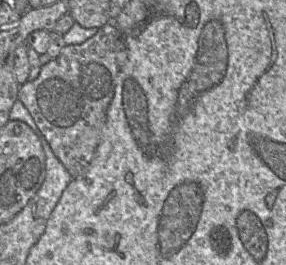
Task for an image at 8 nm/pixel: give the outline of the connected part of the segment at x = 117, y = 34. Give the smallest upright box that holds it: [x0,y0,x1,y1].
[17,21,127,179]

